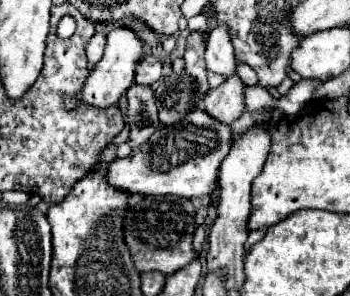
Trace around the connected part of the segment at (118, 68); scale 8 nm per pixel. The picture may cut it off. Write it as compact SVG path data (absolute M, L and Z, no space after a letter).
M116 25L108 37L106 37L106 51L104 57L100 59L98 65L92 67L92 73L86 81L86 85L82 87L80 95L76 99L66 99L66 107L74 109L78 103L86 103L86 105L96 105L96 107L110 107L114 103L118 103L120 95L134 83L134 73L138 67L138 61L144 57L144 41L138 37L138 33L130 27L124 25Z

